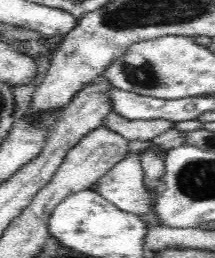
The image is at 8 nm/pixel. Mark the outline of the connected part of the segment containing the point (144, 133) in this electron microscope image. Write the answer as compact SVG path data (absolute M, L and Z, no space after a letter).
M110 112L101 123L128 141L153 141L154 137L175 127L175 121L166 119L152 119L150 121L130 121Z

